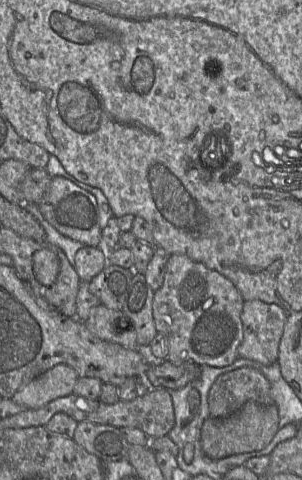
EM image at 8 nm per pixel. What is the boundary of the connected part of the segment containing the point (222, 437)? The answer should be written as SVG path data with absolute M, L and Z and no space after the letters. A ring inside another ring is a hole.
M249 400L228 417L206 418L201 428L201 448L203 453L213 460L255 452L264 449L279 429L279 413L276 404L265 405Z

